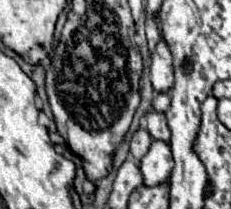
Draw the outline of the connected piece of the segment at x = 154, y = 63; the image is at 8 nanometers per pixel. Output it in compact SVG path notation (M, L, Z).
M159 41L155 53L151 55L151 83L157 93L169 93L173 87L171 51L165 41Z

